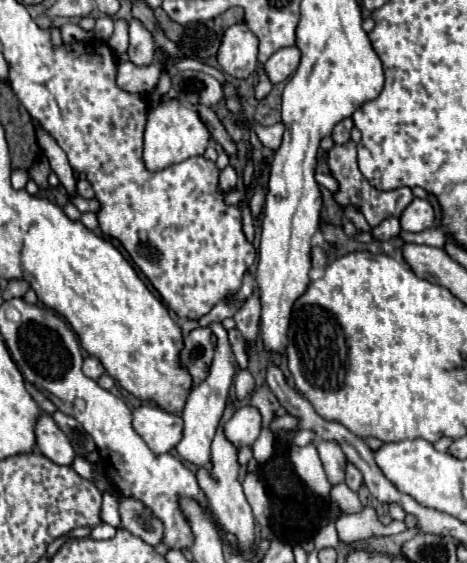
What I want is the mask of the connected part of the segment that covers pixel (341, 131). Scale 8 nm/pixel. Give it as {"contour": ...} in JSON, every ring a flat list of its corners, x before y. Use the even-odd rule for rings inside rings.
{"contour":[[342,120,334,130,332,130,332,140,334,144,346,144,350,140,350,130,352,130,352,120]]}

